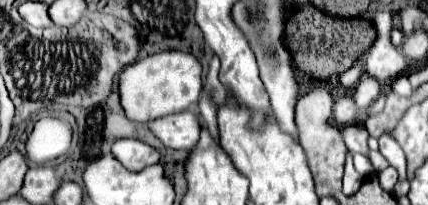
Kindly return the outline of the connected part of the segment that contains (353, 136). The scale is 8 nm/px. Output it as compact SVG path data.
M357 125L343 127L343 139L351 153L363 153L365 157L369 157L369 147L367 147L369 133L363 127L357 127Z

